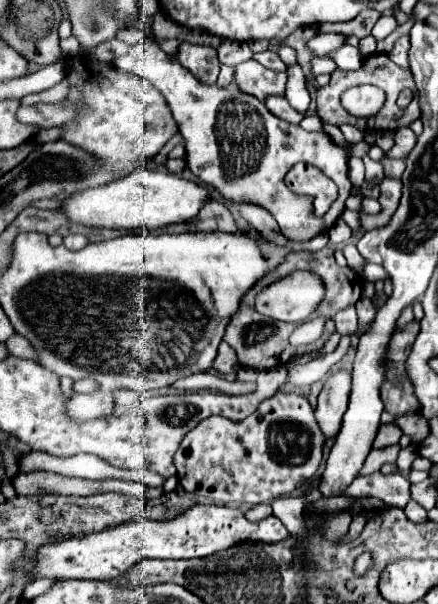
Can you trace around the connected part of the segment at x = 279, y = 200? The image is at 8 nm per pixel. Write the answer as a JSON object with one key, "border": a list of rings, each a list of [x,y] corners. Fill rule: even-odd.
{"border":[[[153,38],[141,40],[129,54],[115,58],[113,66],[137,74],[155,86],[173,108],[173,118],[185,140],[187,168],[205,184],[215,186],[227,200],[253,202],[273,214],[281,232],[291,240],[309,240],[321,230],[329,230],[345,210],[345,200],[351,190],[347,178],[347,150],[341,148],[325,132],[307,132],[301,126],[283,122],[273,116],[265,104],[251,94],[235,88],[219,88],[215,84],[201,84],[179,62],[171,62]],[[307,162],[323,170],[339,188],[337,200],[325,216],[313,216],[309,196],[293,194],[283,178],[297,164]]]}

